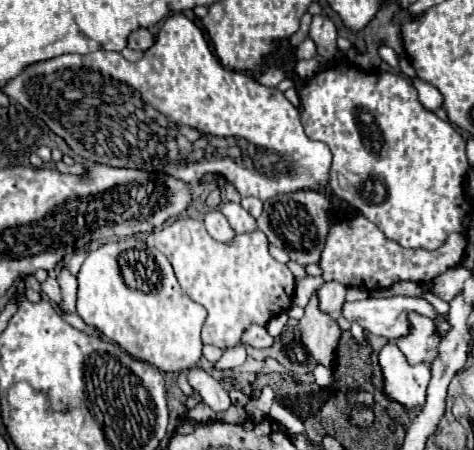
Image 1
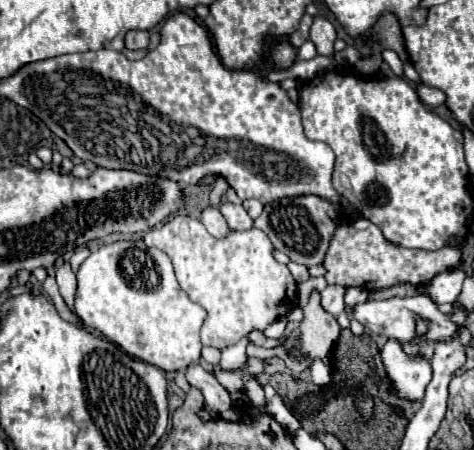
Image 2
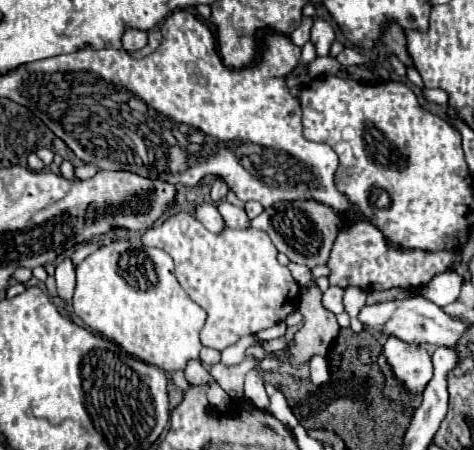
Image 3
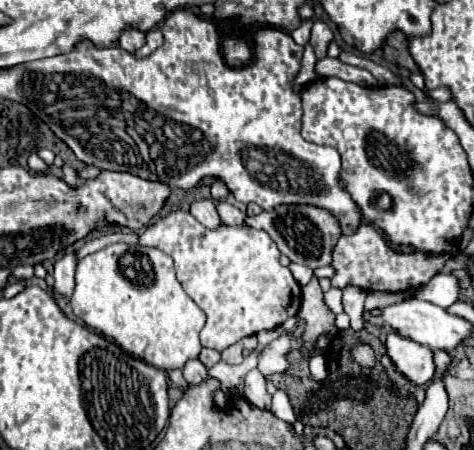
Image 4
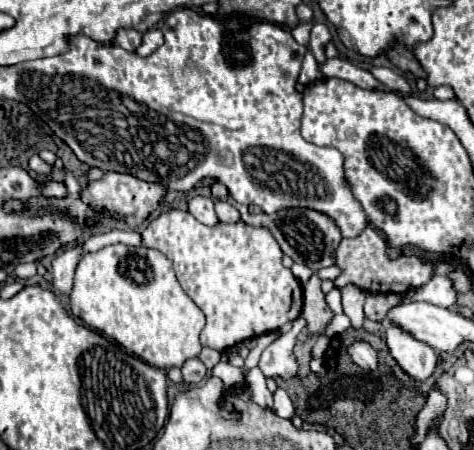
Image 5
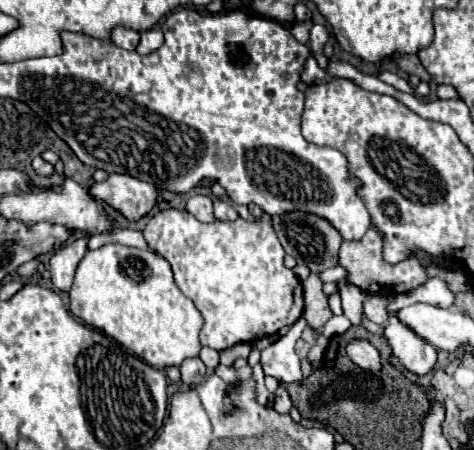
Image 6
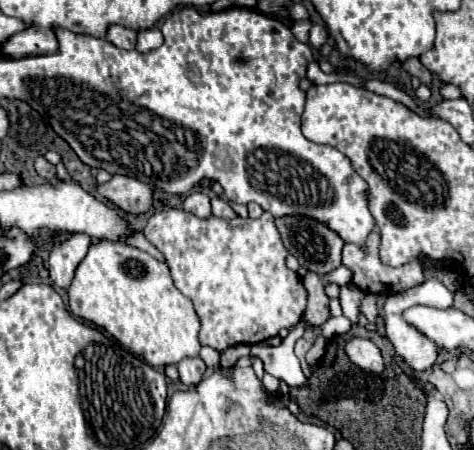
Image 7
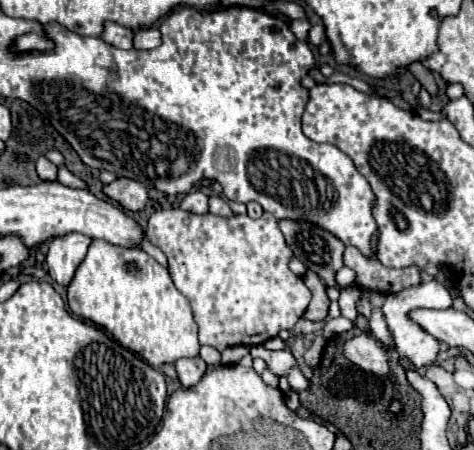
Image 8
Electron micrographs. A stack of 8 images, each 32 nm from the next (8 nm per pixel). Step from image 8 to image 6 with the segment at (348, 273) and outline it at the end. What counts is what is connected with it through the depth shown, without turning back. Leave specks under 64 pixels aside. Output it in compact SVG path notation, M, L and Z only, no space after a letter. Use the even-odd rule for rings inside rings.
M334 266L334 268L322 270L318 276L320 276L324 282L340 282L340 280L346 276L346 272L344 272L344 268L340 268L340 266Z

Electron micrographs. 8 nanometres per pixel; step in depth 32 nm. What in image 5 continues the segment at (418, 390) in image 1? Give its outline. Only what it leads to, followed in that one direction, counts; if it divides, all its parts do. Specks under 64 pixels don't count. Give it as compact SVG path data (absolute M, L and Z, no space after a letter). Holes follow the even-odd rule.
M396 326L386 330L386 344L390 356L398 362L398 366L416 382L424 382L436 370L436 352L426 344L420 344L406 332Z

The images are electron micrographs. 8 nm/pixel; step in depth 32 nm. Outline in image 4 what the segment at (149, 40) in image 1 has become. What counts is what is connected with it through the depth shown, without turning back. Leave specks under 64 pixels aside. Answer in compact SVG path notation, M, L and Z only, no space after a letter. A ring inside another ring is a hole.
M124 30L120 36L120 46L128 52L136 52L138 48L142 48L146 44L146 34L140 30Z

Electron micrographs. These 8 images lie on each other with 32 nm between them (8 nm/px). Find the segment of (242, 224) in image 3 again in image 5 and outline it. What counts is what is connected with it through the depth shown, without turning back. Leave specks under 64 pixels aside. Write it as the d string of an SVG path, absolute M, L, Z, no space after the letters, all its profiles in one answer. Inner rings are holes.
M216 200L216 214L218 214L220 222L226 222L226 224L240 222L240 212L232 204L228 204L228 202Z

